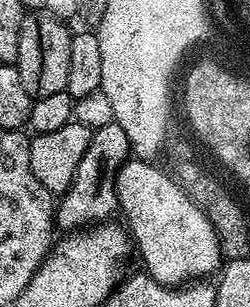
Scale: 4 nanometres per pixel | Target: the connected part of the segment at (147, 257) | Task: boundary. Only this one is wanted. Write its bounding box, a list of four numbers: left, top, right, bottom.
[115,158,221,286]

